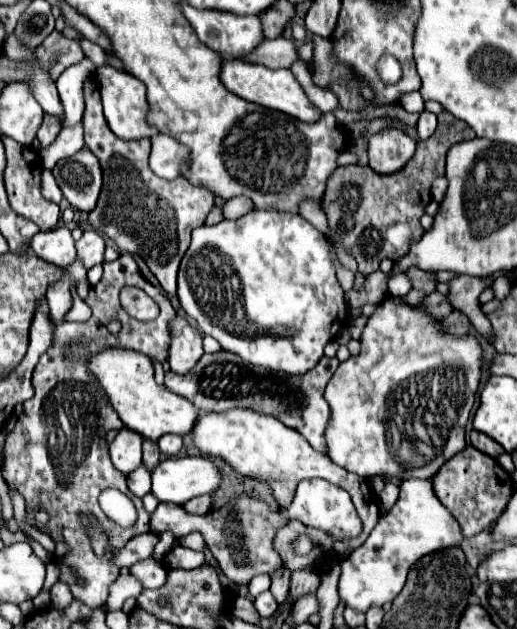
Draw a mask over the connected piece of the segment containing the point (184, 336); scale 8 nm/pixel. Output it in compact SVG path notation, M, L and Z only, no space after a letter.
M176 317L172 323L172 345L168 357L170 371L184 375L192 371L192 367L198 363L202 355L202 335L196 329L192 329L184 317Z

